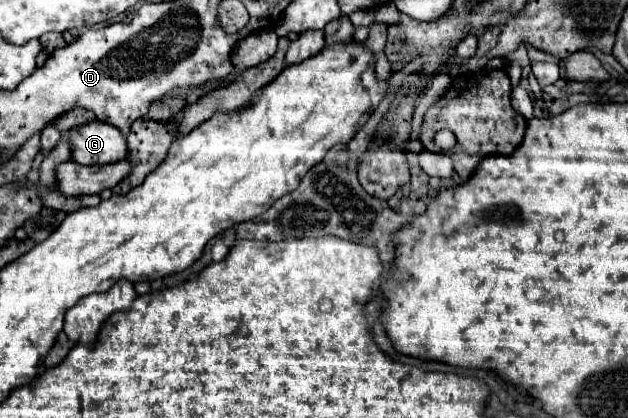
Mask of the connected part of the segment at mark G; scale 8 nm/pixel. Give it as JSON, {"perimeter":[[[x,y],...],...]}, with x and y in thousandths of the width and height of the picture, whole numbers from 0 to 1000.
{"perimeter":[[[156,285],[111,309],[108,342],[115,385],[127,395],[169,395],[201,376],[201,333],[194,318]]]}

